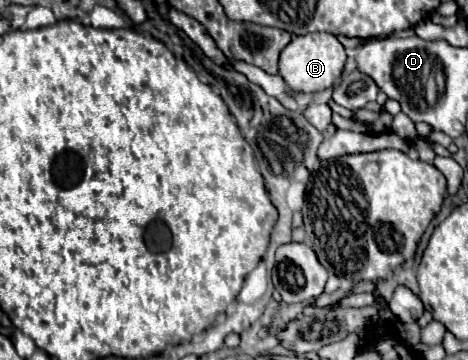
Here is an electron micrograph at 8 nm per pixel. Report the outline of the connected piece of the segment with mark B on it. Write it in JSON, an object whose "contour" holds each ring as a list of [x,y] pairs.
{"contour":[[[314,32],[306,36],[296,36],[280,54],[280,76],[294,92],[322,92],[342,76],[346,64],[346,50],[340,40],[328,32]]]}

